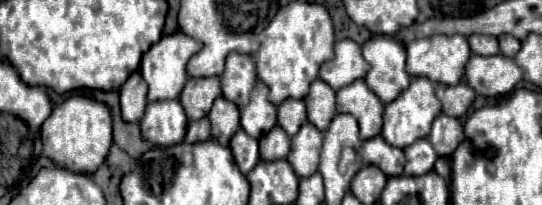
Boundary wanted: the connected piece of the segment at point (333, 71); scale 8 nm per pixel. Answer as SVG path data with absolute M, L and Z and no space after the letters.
M341 40L335 42L335 58L327 60L321 66L319 76L333 88L339 90L347 84L351 84L357 78L363 78L367 74L369 66L361 54L361 46L353 40Z

